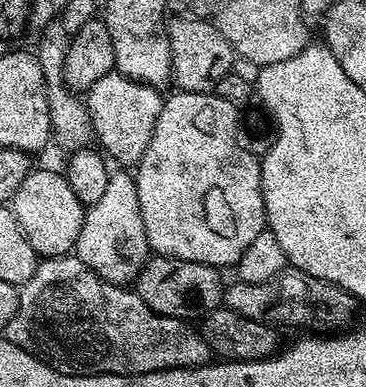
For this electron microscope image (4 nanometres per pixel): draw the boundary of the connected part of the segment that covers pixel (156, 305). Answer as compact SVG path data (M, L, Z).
M154 254L138 273L135 290L137 296L155 313L186 321L197 321L209 311L222 306L223 282L221 283L221 275L222 272L216 267Z

